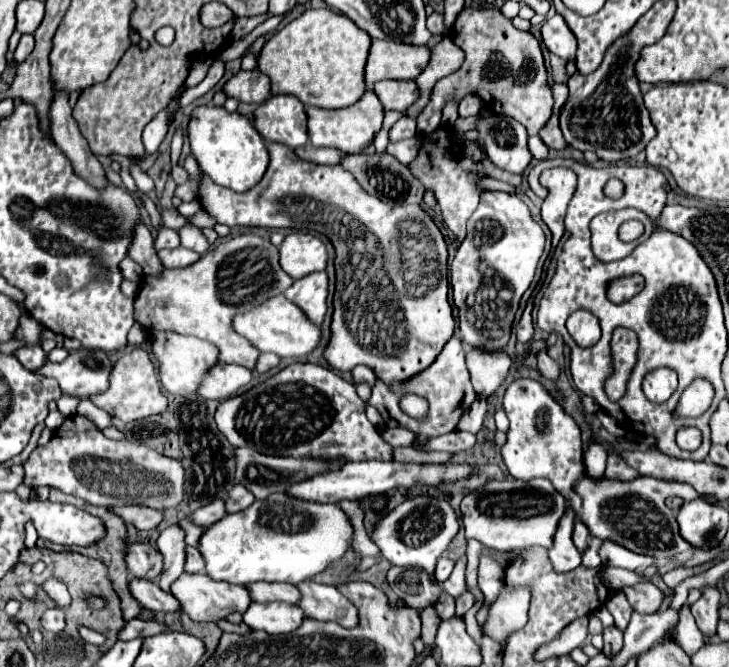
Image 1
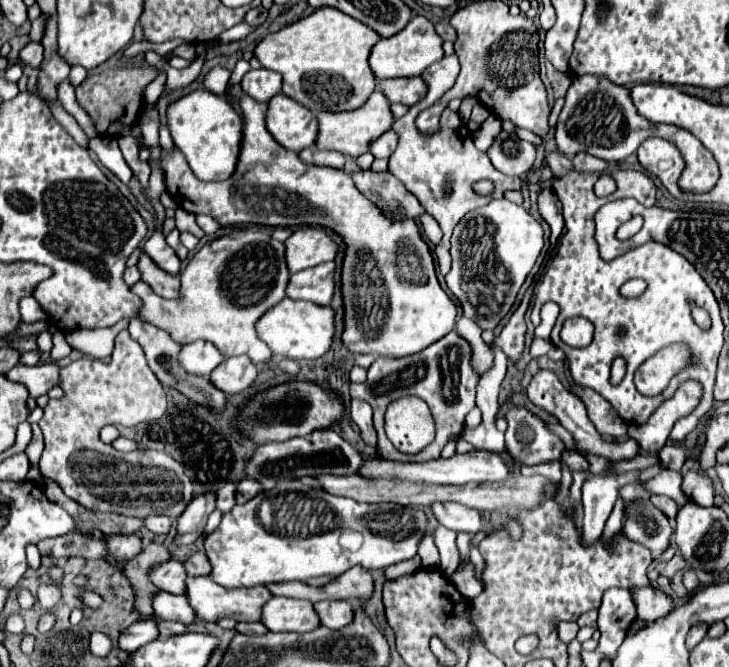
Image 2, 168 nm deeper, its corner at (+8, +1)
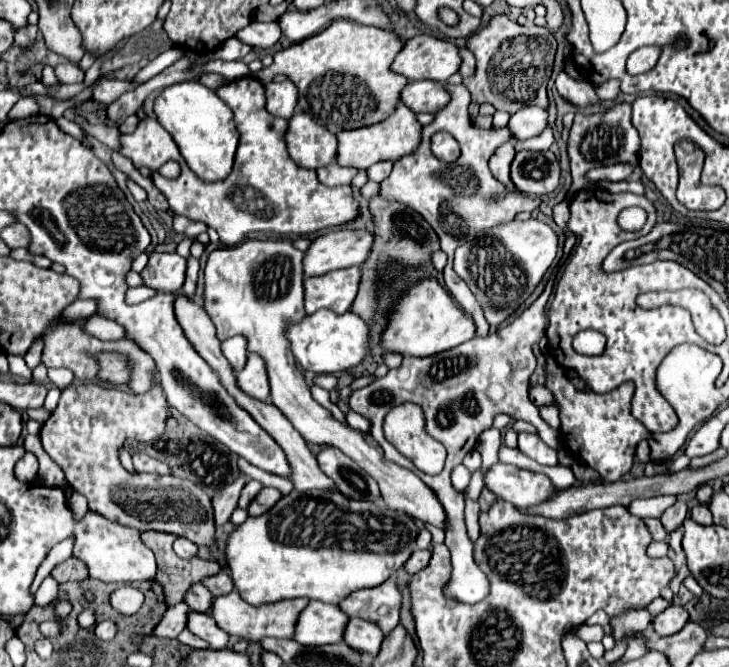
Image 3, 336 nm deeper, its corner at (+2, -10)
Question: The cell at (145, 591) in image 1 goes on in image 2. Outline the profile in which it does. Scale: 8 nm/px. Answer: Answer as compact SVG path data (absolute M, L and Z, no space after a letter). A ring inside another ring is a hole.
M156 590L150 600L152 600L154 616L158 616L162 620L174 620L174 622L182 622L182 624L190 624L194 620L194 612L188 606L188 602L184 600L184 596Z

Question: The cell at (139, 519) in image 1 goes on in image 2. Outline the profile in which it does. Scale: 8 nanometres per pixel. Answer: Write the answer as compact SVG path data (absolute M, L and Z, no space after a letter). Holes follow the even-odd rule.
M148 516L144 520L144 528L148 528L150 532L154 532L156 536L168 534L170 528L172 528L172 520L168 516Z

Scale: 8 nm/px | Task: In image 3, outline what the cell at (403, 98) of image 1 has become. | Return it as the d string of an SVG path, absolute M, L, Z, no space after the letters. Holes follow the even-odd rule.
M410 81L400 99L414 113L438 113L448 105L450 93L438 81Z

